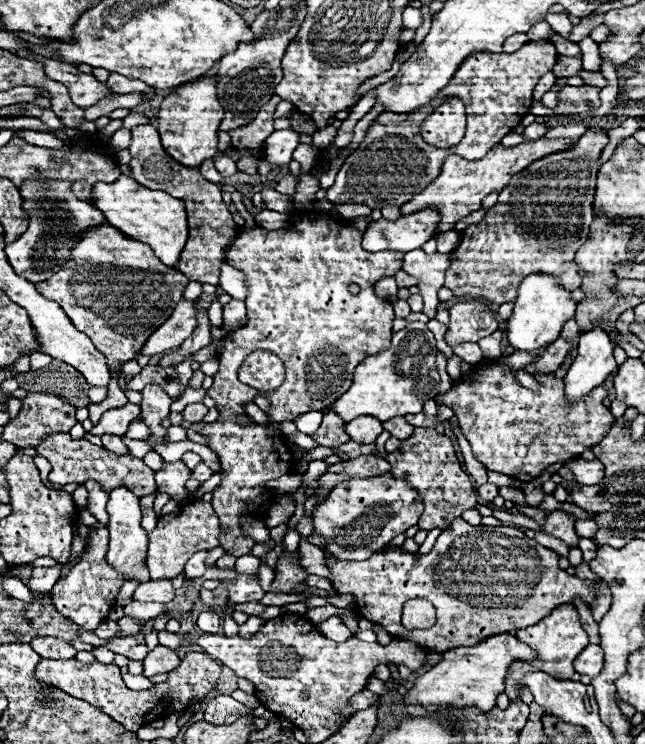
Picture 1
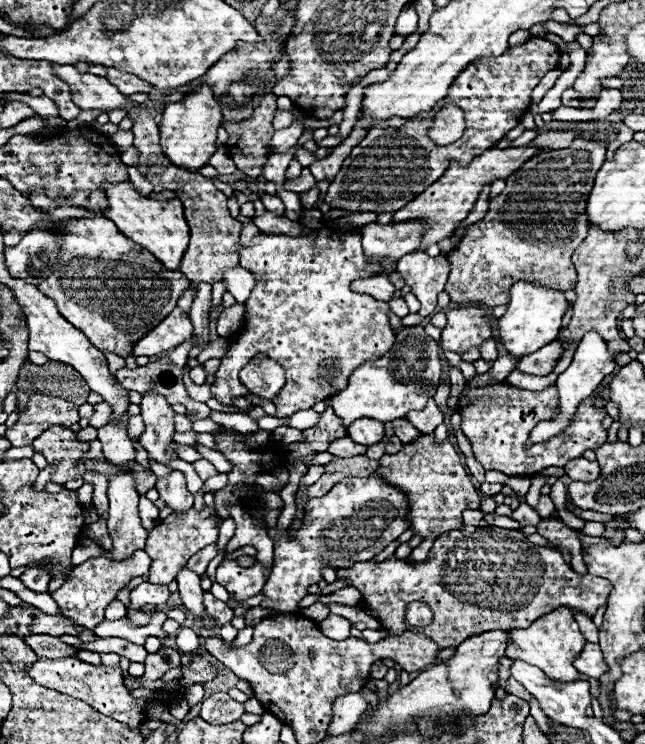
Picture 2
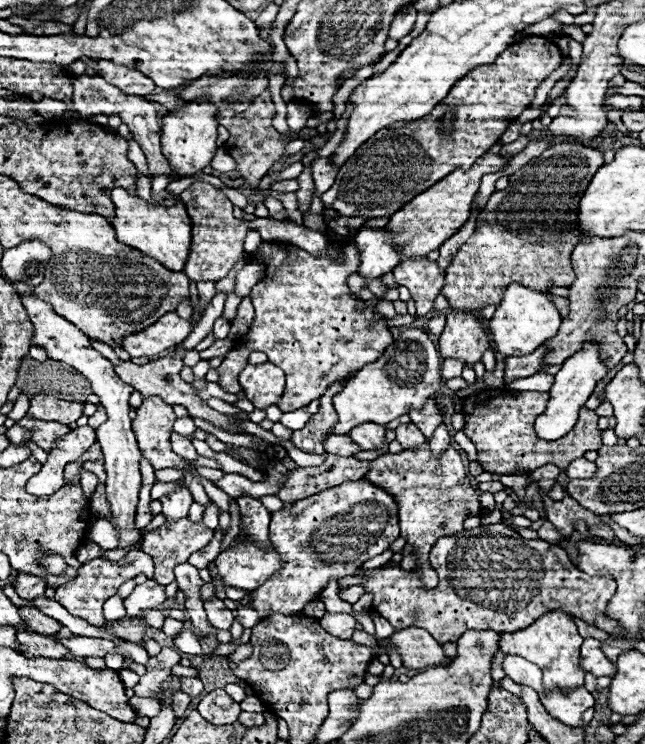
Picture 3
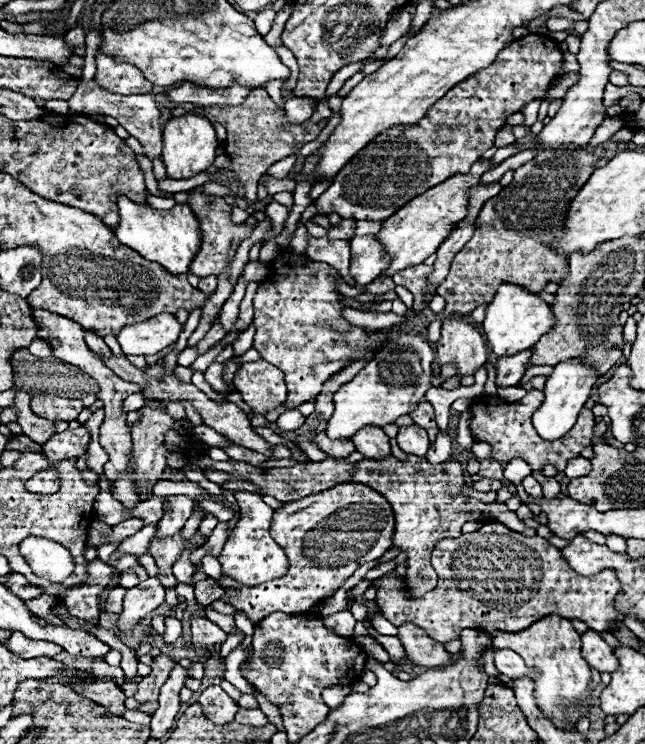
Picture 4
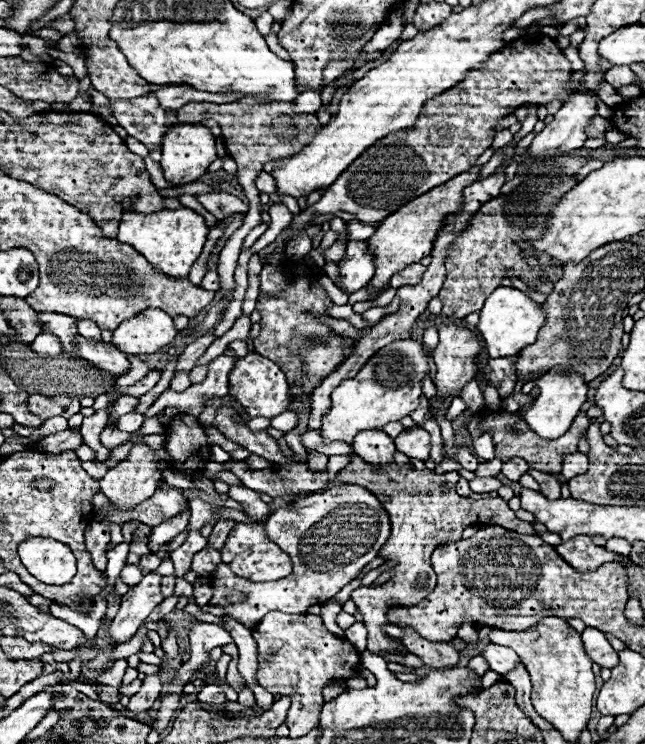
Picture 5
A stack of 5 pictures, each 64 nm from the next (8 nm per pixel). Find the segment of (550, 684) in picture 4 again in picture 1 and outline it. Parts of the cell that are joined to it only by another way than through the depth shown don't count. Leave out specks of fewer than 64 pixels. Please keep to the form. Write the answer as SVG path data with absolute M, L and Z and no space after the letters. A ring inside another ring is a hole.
M564 604L564 606L558 606L552 610L550 616L542 618L538 624L534 626L528 626L524 630L518 630L516 632L516 638L524 644L528 644L536 658L534 660L526 660L526 664L542 670L542 672L548 672L552 676L560 676L562 680L570 680L574 676L574 666L572 662L576 660L576 656L584 650L584 646L588 646L588 634L582 630L582 624L578 620L578 612L576 612L576 606L574 604Z

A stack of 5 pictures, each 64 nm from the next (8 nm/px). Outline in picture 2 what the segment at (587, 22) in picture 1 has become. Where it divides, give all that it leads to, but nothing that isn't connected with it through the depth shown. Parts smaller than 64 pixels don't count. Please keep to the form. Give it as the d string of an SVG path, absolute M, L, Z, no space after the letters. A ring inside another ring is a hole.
M546 20L544 28L546 28L546 32L558 34L564 42L572 42L578 34L582 34L582 26L578 26L578 24L560 24L554 20Z

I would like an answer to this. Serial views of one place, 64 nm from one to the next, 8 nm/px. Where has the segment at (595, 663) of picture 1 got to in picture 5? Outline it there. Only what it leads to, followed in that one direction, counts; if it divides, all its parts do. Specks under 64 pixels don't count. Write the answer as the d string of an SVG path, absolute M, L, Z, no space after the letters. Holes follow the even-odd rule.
M586 628L582 632L582 642L584 642L584 648L590 654L590 658L596 664L600 664L602 668L614 668L618 664L618 652L610 646L604 632L600 632L596 628Z

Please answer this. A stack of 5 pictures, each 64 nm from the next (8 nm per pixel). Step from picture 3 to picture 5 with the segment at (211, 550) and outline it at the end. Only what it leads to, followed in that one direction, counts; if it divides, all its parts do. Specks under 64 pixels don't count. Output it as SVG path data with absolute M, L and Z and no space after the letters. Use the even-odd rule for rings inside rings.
M220 520L220 522L214 526L214 530L212 530L210 538L208 538L208 548L220 550L220 548L224 546L224 542L226 542L230 530L232 530L236 524L238 524L236 520Z

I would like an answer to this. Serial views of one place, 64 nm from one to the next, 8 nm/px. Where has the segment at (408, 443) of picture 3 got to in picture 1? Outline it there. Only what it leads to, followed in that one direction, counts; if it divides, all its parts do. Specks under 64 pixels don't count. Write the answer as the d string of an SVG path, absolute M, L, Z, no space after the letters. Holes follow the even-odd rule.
M396 418L396 420L388 420L384 422L384 430L388 430L392 436L396 436L398 440L406 440L408 436L414 434L414 426L408 424L404 418Z

